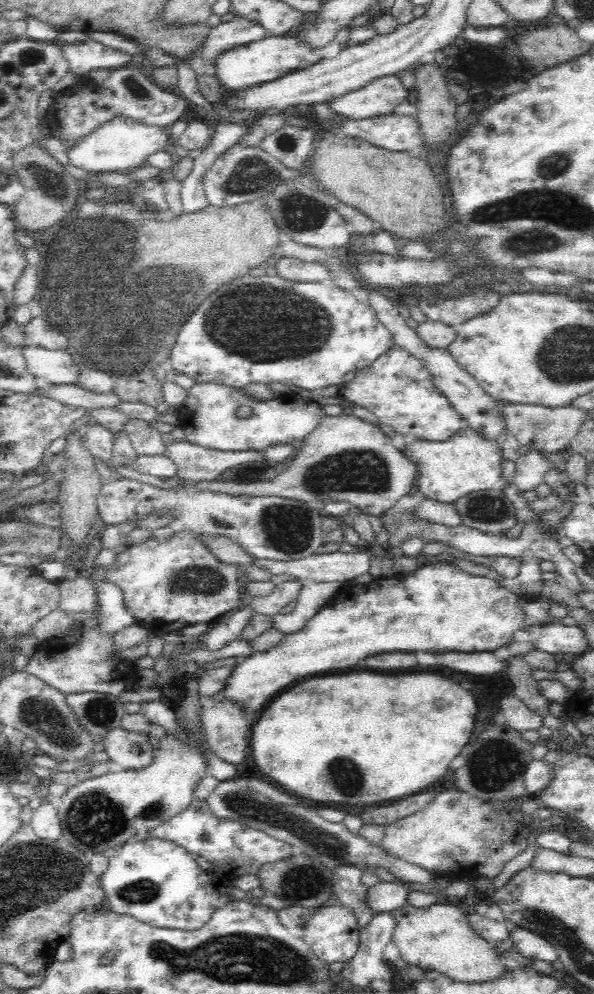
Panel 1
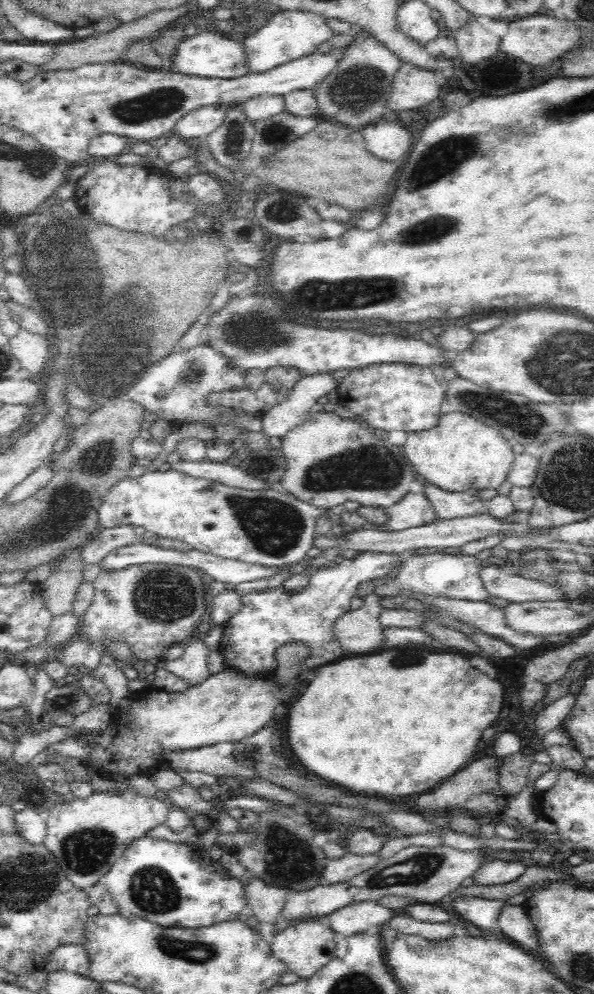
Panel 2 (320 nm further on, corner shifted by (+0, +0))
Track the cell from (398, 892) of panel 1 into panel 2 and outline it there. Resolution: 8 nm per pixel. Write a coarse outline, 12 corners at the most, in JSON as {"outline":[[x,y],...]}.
{"outline":[[376,901],[335,910],[334,934],[377,930],[395,912]]}

